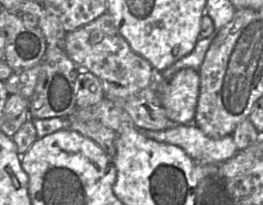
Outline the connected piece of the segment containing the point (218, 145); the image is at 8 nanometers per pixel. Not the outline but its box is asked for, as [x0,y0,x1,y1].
[139,124,239,166]

